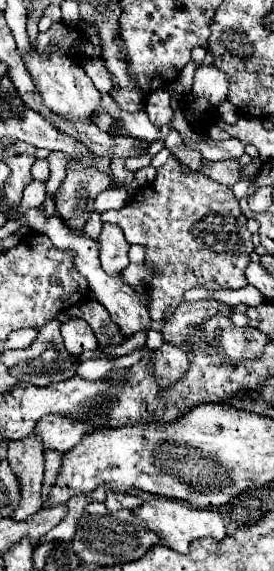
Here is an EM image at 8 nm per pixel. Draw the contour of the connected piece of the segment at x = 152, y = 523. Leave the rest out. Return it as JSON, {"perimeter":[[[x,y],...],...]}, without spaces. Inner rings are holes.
{"perimeter":[[[172,499],[146,501],[142,507],[138,507],[134,511],[134,515],[138,515],[148,525],[148,529],[154,531],[160,537],[162,545],[166,545],[170,549],[176,549],[178,553],[182,553],[192,539],[212,537],[216,541],[222,541],[226,537],[226,527],[224,527],[224,521],[222,521],[220,513],[210,511],[210,509],[194,509],[186,503],[172,501]]]}

